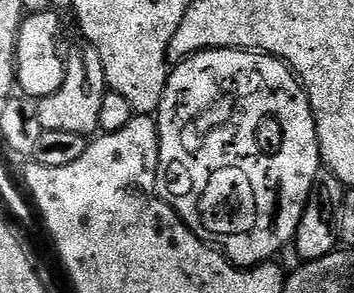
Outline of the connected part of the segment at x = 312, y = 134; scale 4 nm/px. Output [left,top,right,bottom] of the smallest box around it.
[156,48,323,268]

